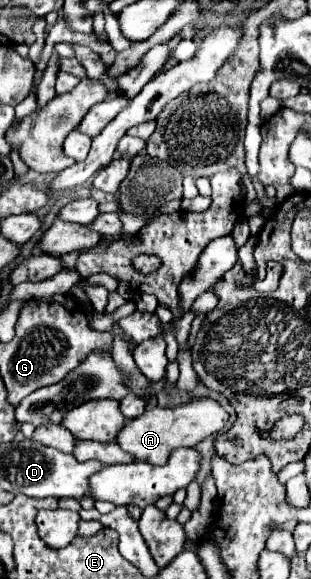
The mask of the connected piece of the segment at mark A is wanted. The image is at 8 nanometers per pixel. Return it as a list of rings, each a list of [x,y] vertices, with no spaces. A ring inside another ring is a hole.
[[[194,399],[186,405],[178,405],[174,409],[170,407],[150,407],[140,417],[126,421],[120,429],[116,443],[122,451],[130,453],[138,461],[148,463],[164,463],[168,459],[170,451],[178,447],[194,447],[202,439],[206,439],[212,433],[222,431],[222,427],[228,421],[228,413],[212,399]]]

